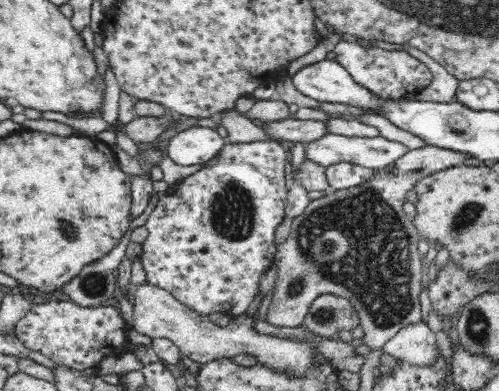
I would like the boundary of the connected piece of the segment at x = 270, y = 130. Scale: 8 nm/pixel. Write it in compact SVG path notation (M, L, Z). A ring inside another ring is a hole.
M285 119L277 122L268 122L264 131L272 138L282 138L282 140L291 140L301 142L303 145L319 140L327 133L327 120L299 120Z

